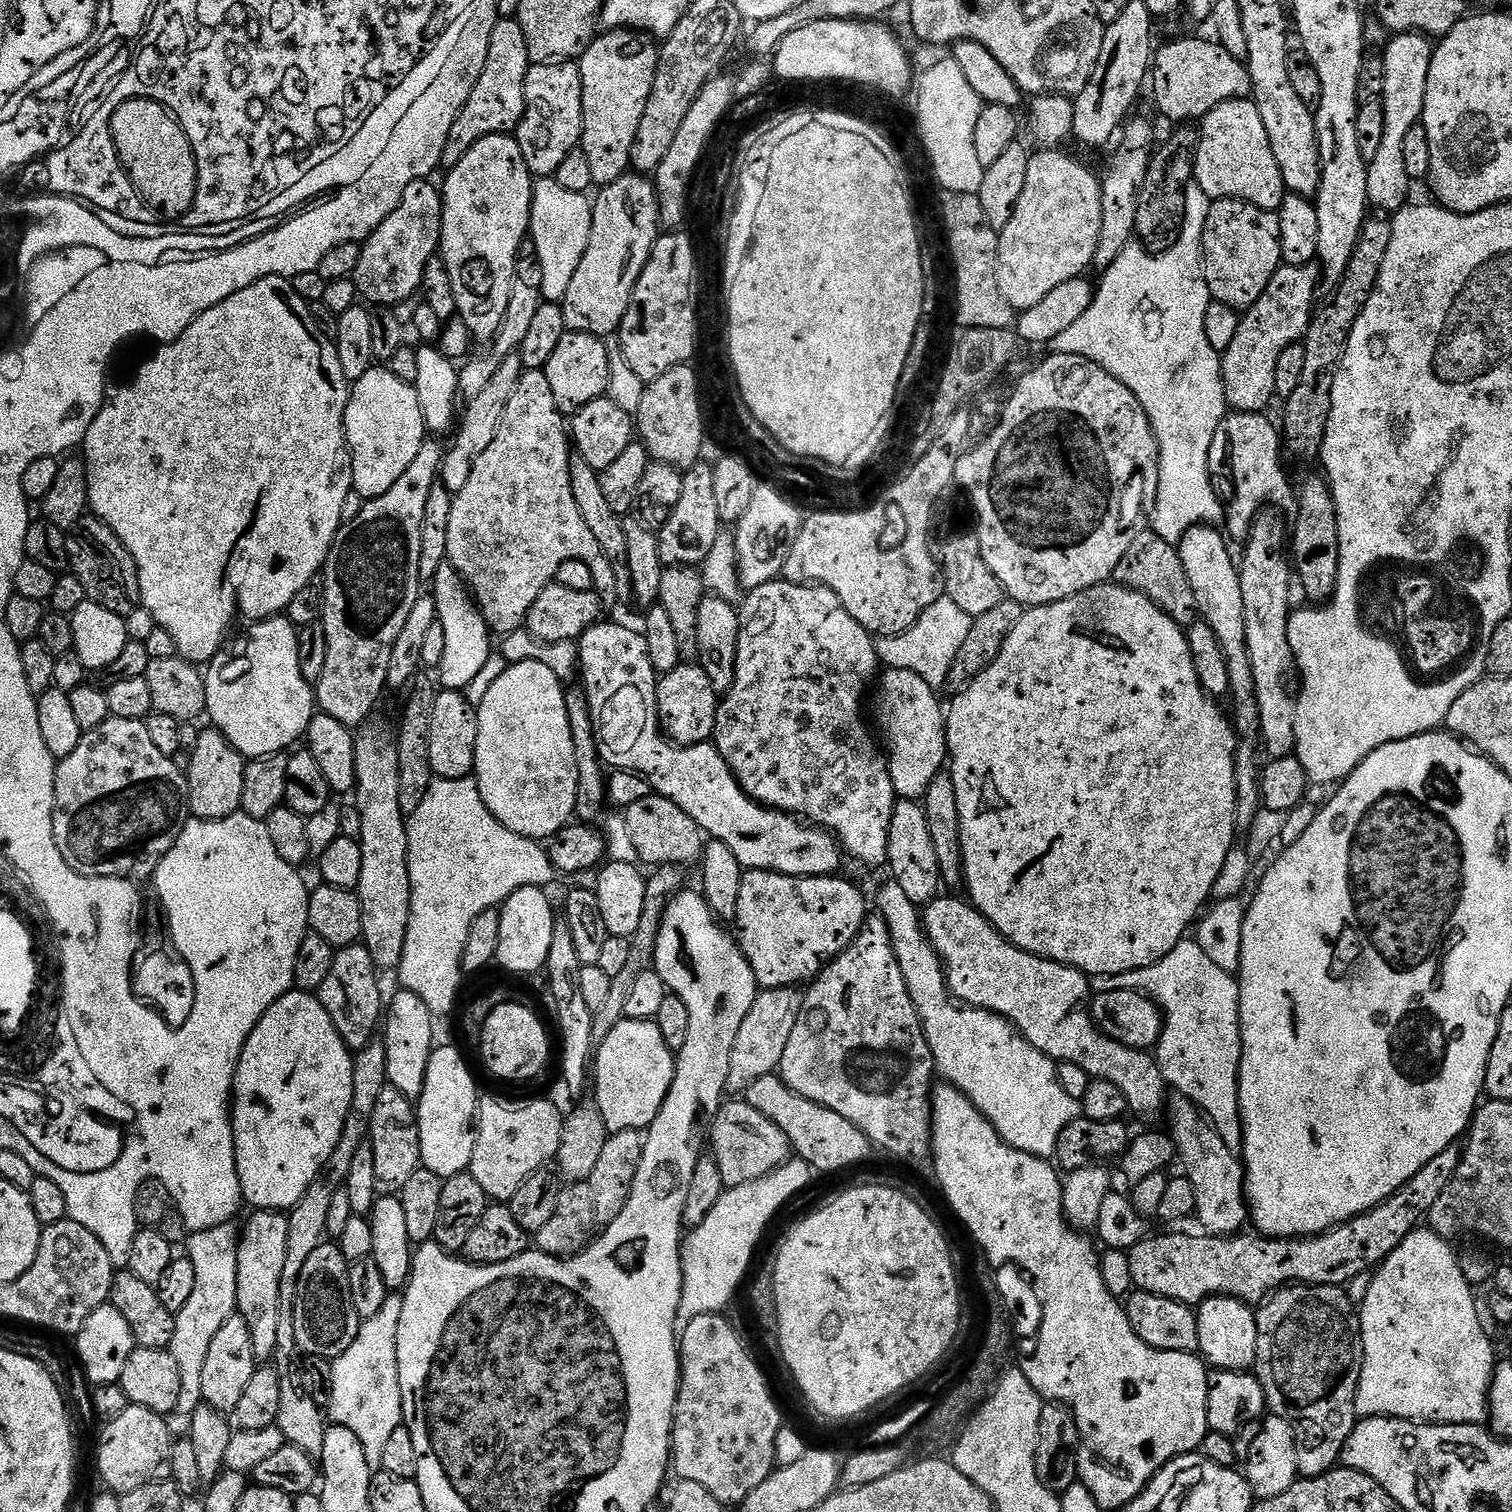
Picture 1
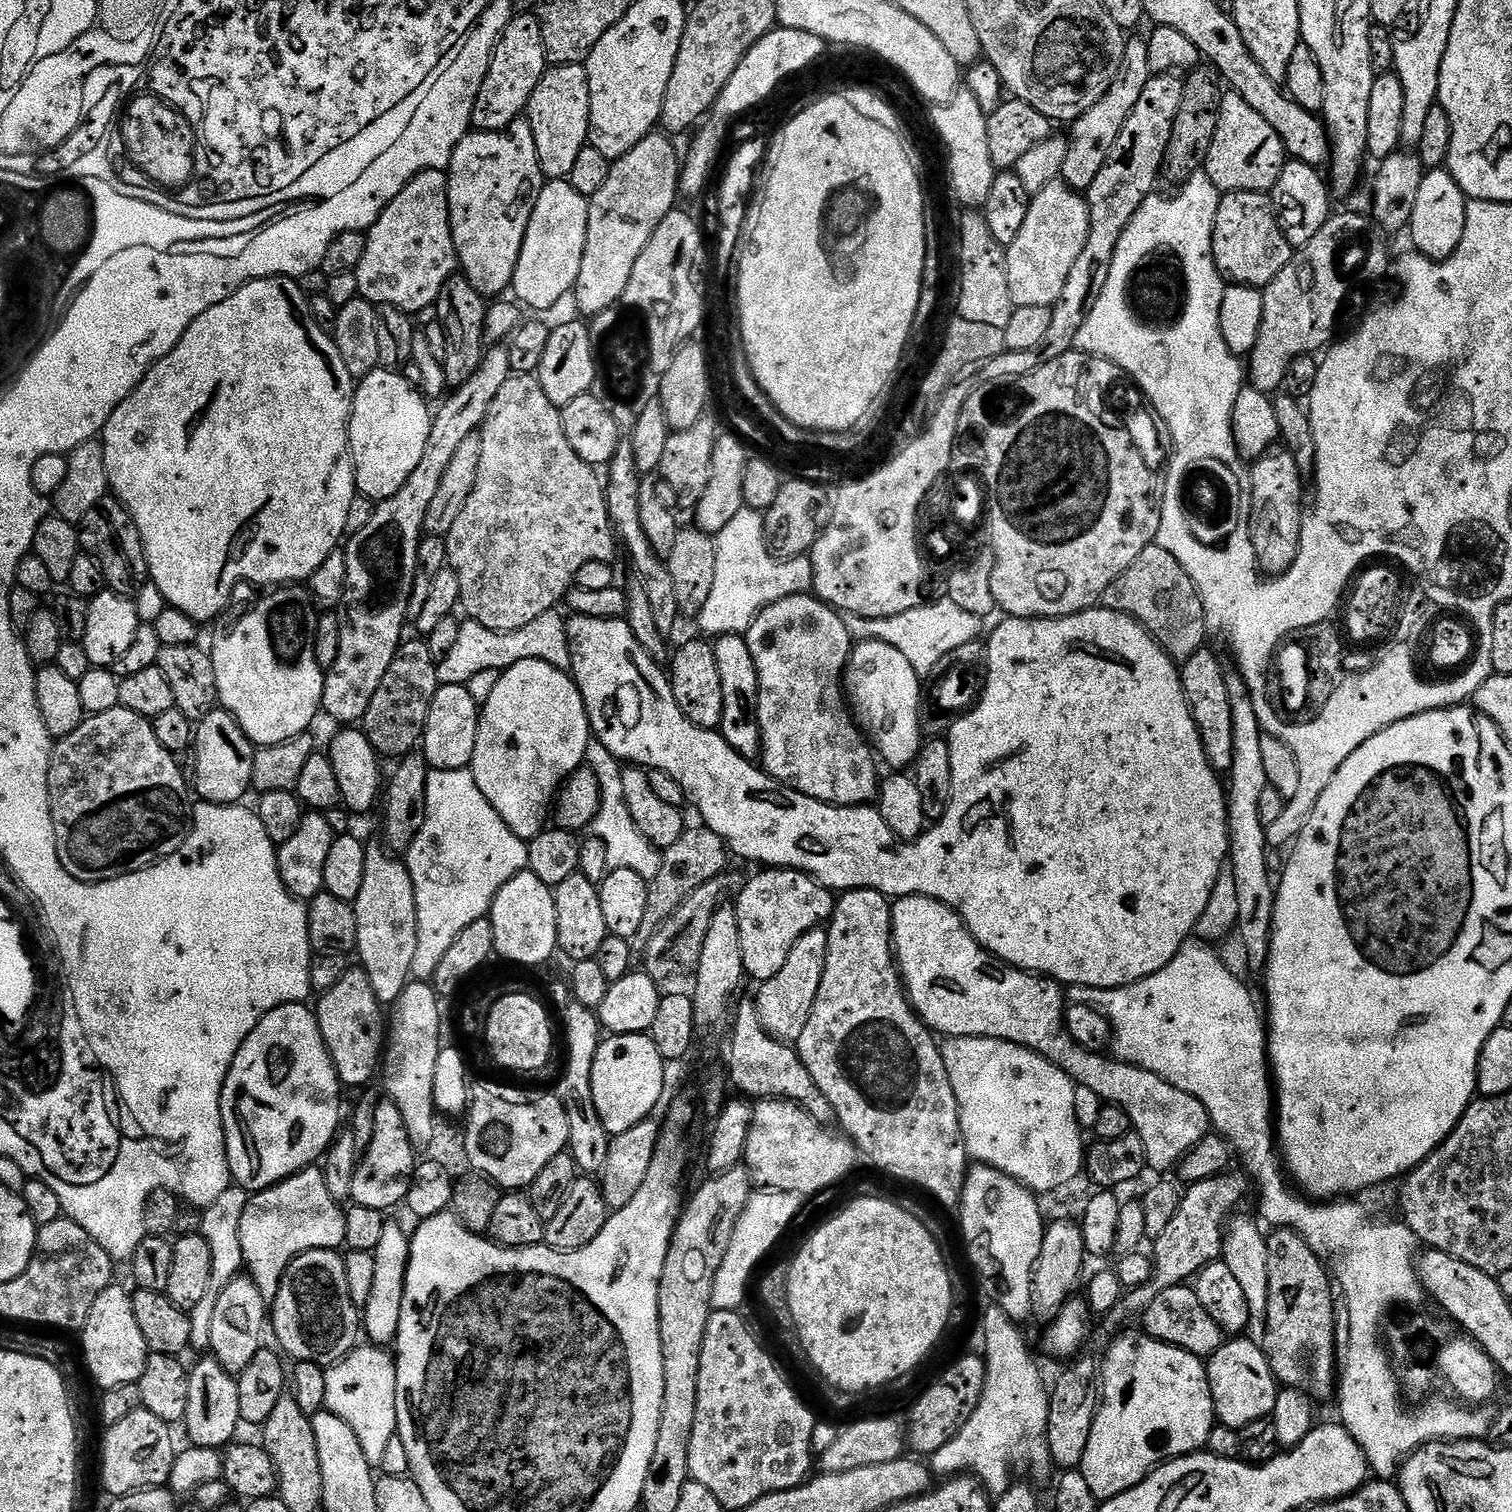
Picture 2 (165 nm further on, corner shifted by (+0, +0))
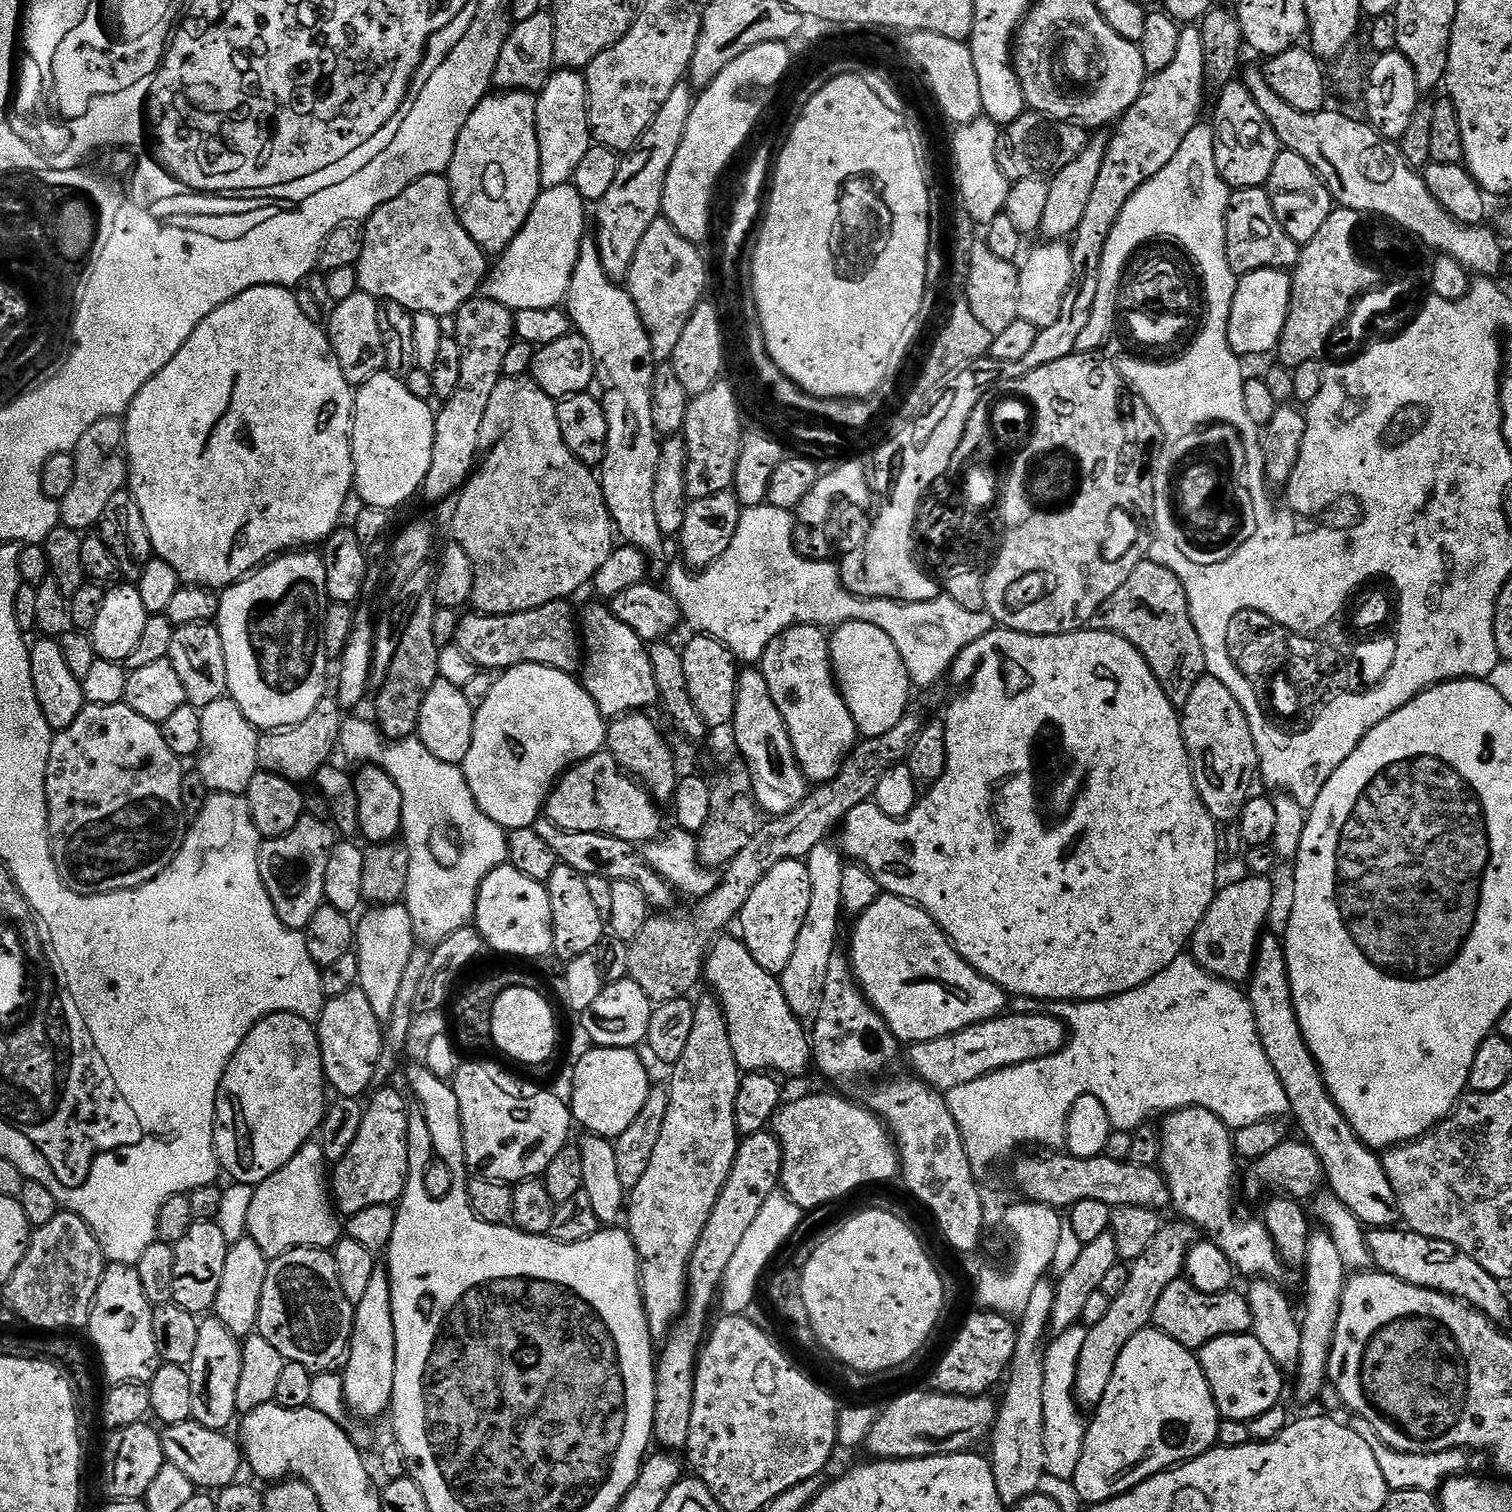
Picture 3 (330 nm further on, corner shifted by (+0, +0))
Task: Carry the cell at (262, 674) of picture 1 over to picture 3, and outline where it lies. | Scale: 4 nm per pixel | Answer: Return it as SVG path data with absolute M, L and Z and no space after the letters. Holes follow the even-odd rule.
M292 550L287 554L281 554L271 562L263 565L259 570L247 575L244 579L238 581L236 584L231 584L229 588L223 589L220 592L220 609L216 615L214 621L216 629L220 632L220 637L222 638L222 654L226 654L226 678L228 679L228 696L234 701L235 704L240 707L242 714L246 714L246 718L253 724L258 730L279 730L281 728L292 728L295 724L300 724L306 718L310 718L310 714L314 714L314 710L318 706L318 702L326 694L327 686L330 684L330 676L328 680L328 667L330 667L330 661L328 655L326 654L326 642L324 641L324 609L328 607L330 601L328 599L328 591L326 590L326 566L324 565L324 557L319 551L316 550Z

